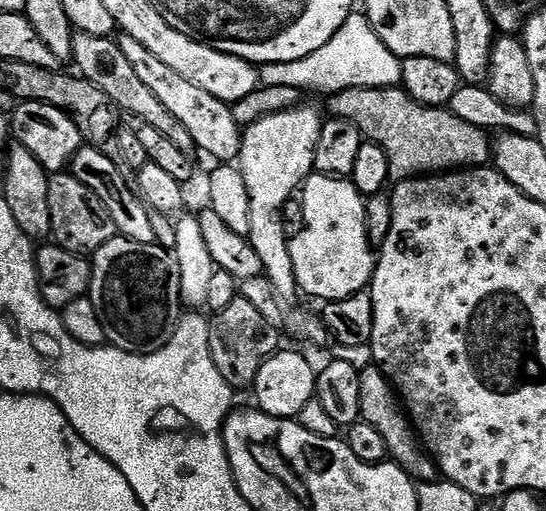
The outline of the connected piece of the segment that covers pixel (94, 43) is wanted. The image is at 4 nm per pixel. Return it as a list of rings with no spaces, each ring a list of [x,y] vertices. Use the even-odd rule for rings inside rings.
[[[75,32],[71,60],[73,65],[75,64],[74,71],[93,82],[93,86],[105,90],[105,94],[109,94],[120,113],[145,118],[149,126],[161,130],[161,134],[165,134],[165,138],[169,138],[169,142],[176,144],[180,150],[185,150],[188,154],[196,151],[193,138],[189,138],[189,130],[185,130],[185,126],[181,126],[181,122],[177,122],[177,118],[173,118],[173,114],[165,110],[165,105],[153,95],[153,90],[149,90],[149,86],[141,82],[141,77],[133,71],[132,64],[125,59],[125,54],[121,54],[121,46],[112,37]]]

